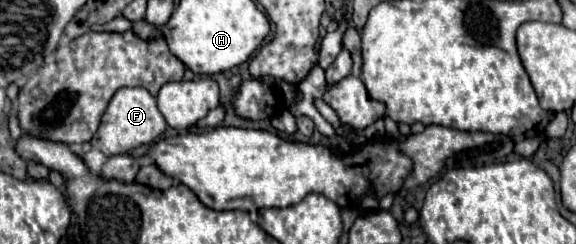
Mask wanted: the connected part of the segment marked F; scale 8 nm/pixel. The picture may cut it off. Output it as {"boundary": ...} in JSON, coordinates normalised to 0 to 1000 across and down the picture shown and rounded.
{"boundary":[[[208,361],[194,393],[177,475],[177,508],[156,582],[184,639],[198,639],[198,631],[226,623],[250,590],[264,590],[281,557],[285,533],[288,533],[288,492],[271,434],[271,402],[253,361]]]}

